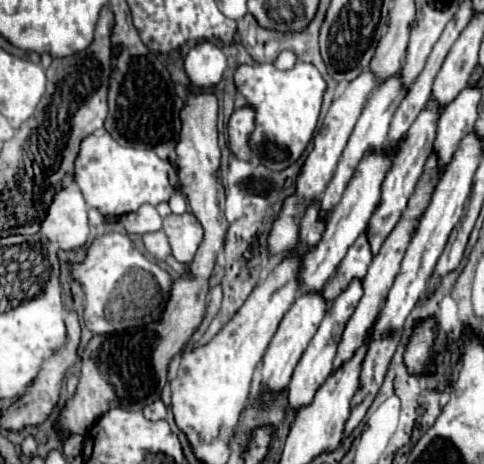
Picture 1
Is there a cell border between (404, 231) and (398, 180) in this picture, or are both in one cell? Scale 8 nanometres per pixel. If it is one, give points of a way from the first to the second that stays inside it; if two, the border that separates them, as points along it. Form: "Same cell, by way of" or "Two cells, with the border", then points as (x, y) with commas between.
Two cells, with the border (386, 239), (390, 235), (391, 230), (396, 226), (396, 223), (398, 223), (398, 219), (406, 208), (410, 195), (414, 192), (418, 179)

